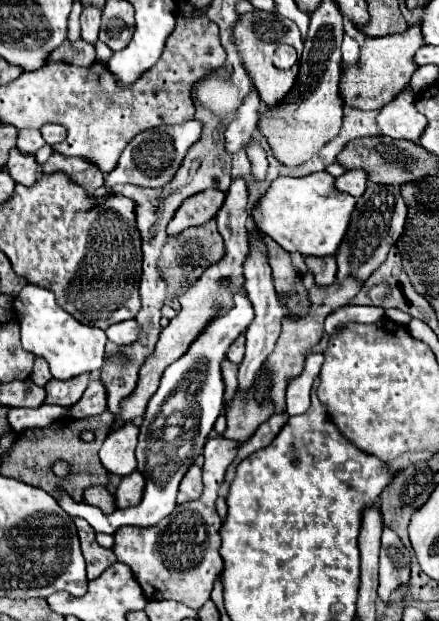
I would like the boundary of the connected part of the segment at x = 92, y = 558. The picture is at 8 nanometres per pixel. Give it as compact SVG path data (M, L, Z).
M75 518L75 526L79 532L79 540L81 540L81 550L85 554L87 560L87 576L89 580L97 578L105 568L109 568L111 564L117 562L115 552L101 548L95 540L95 532L93 528L83 520L83 518Z

